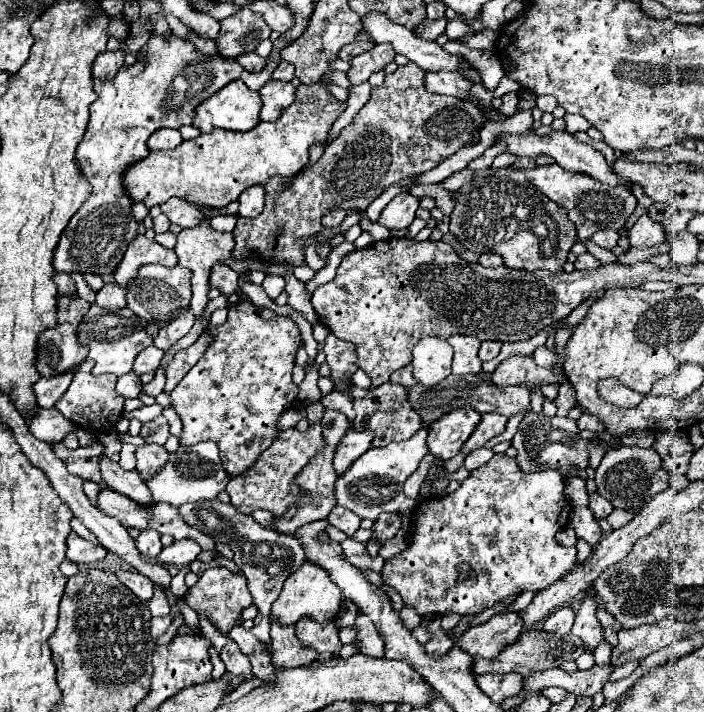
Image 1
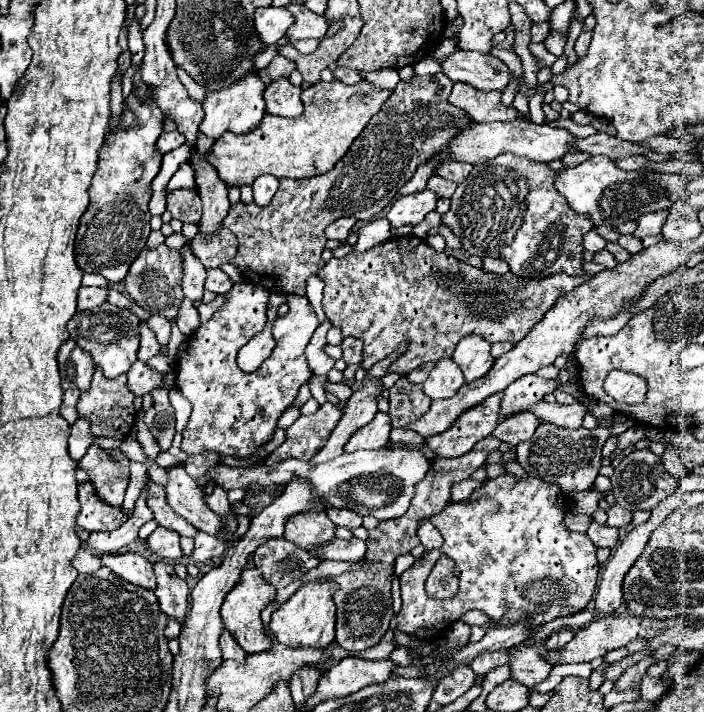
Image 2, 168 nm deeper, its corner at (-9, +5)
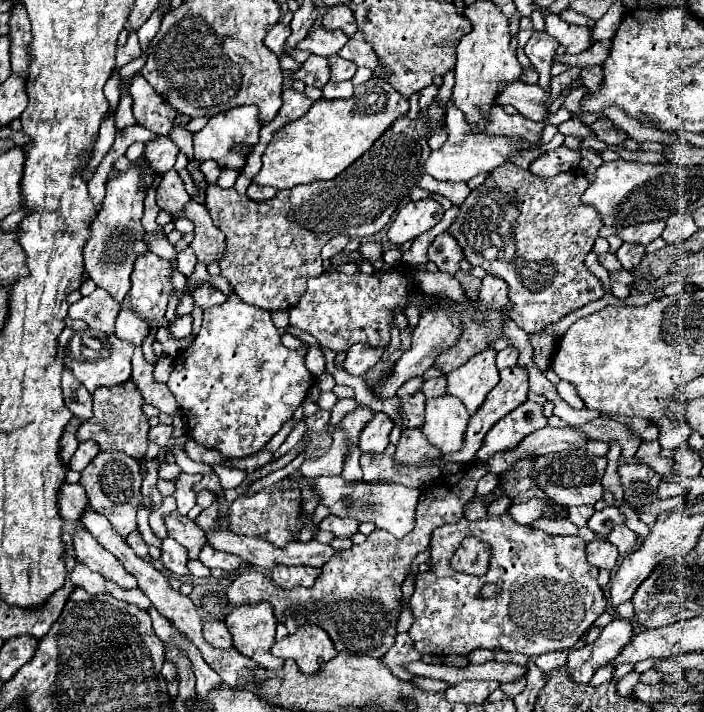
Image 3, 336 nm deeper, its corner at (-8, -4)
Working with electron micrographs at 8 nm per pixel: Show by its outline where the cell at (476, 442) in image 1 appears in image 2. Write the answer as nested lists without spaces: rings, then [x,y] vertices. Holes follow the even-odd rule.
[[[520,413],[520,415],[514,415],[512,419],[502,419],[498,427],[492,431],[492,437],[516,447],[528,441],[540,423],[542,421],[534,413]]]

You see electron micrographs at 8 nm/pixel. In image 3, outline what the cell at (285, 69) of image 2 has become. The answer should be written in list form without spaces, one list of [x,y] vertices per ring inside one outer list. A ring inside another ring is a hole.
[[[311,54],[299,70],[291,74],[291,80],[303,80],[309,86],[323,88],[329,82],[329,62],[327,58]]]

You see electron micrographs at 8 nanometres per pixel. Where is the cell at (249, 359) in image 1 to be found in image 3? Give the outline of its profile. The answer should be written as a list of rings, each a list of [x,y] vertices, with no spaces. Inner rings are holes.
[[[231,294],[223,304],[207,308],[203,314],[203,324],[193,340],[193,344],[173,362],[171,372],[171,392],[181,406],[181,412],[187,420],[187,434],[205,448],[215,448],[225,458],[249,456],[265,448],[265,444],[275,436],[283,422],[287,422],[293,412],[305,400],[309,388],[315,384],[315,378],[305,368],[307,344],[297,350],[289,350],[279,342],[278,330],[271,322],[271,312],[255,308]]]

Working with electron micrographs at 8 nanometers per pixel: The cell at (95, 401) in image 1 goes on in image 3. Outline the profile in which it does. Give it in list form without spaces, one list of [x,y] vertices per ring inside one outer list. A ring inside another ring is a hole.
[[[131,380],[117,384],[113,388],[97,388],[93,394],[93,416],[85,420],[77,430],[77,440],[95,440],[101,450],[125,452],[133,458],[143,458],[147,450],[147,416],[141,412],[143,398]]]

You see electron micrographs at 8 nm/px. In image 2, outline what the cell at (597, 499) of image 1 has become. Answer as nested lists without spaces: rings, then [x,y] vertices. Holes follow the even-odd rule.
[[[612,505],[610,511],[608,511],[608,525],[610,527],[616,527],[616,529],[622,529],[622,527],[628,527],[632,521],[632,511],[626,511],[618,505]]]

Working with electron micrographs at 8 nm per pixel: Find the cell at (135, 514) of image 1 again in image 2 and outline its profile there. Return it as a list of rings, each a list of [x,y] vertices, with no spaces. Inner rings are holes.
[[[84,481],[78,483],[78,501],[80,501],[80,513],[76,517],[78,527],[86,531],[114,531],[118,529],[128,517],[124,511],[116,511],[116,507],[108,507],[106,503],[100,503],[98,495],[94,493],[92,483]]]

